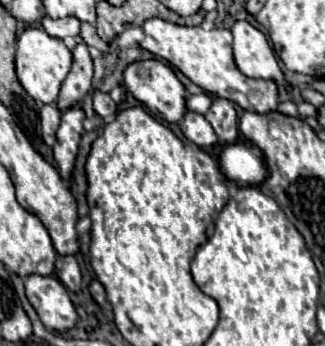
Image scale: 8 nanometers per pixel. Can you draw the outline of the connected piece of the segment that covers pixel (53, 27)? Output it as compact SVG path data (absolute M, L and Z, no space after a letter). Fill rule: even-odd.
M44 16L40 20L40 26L46 34L50 36L56 36L56 38L66 38L66 36L76 36L78 30L80 30L80 20L78 18L50 18L50 16Z

